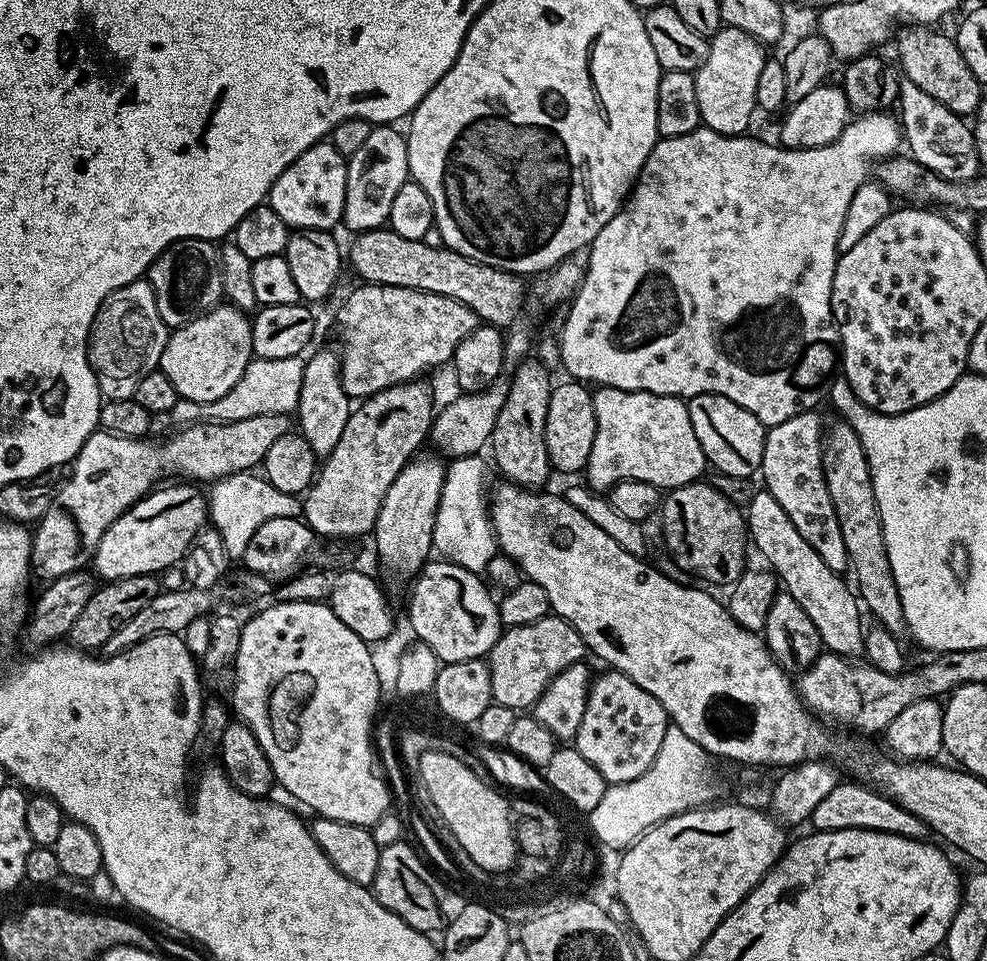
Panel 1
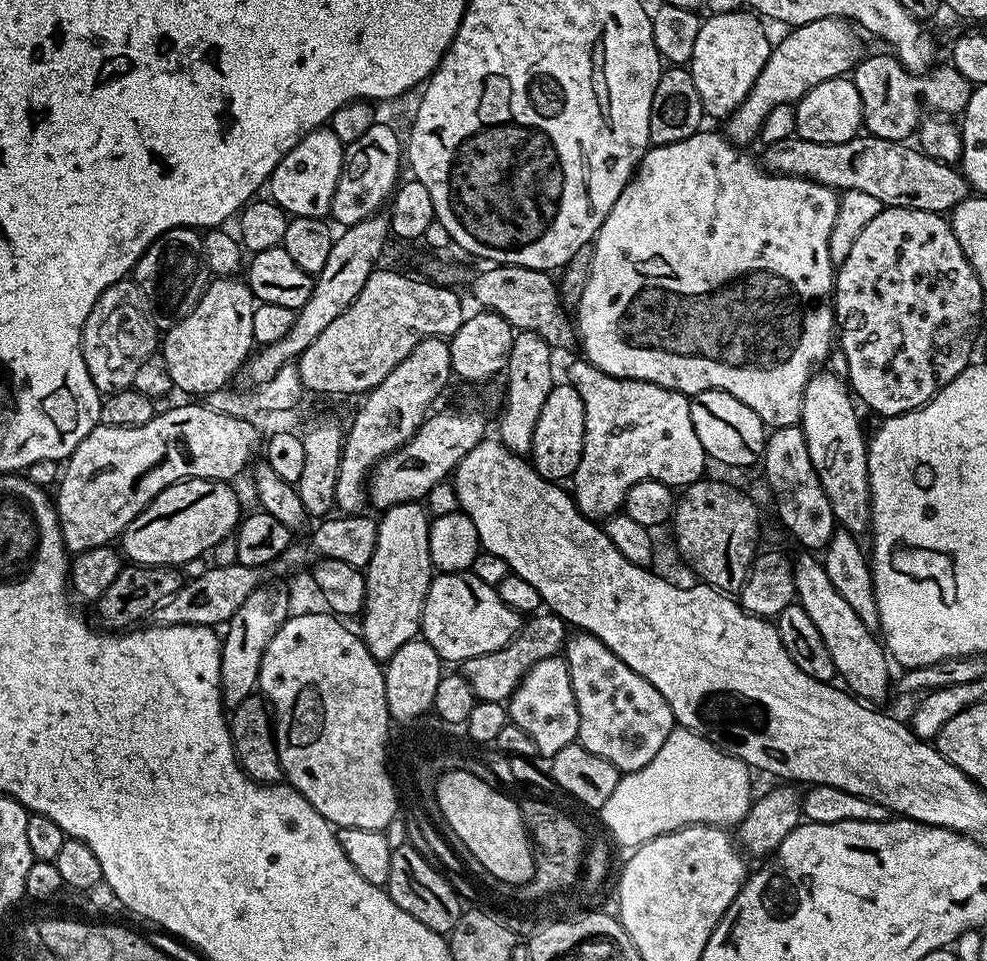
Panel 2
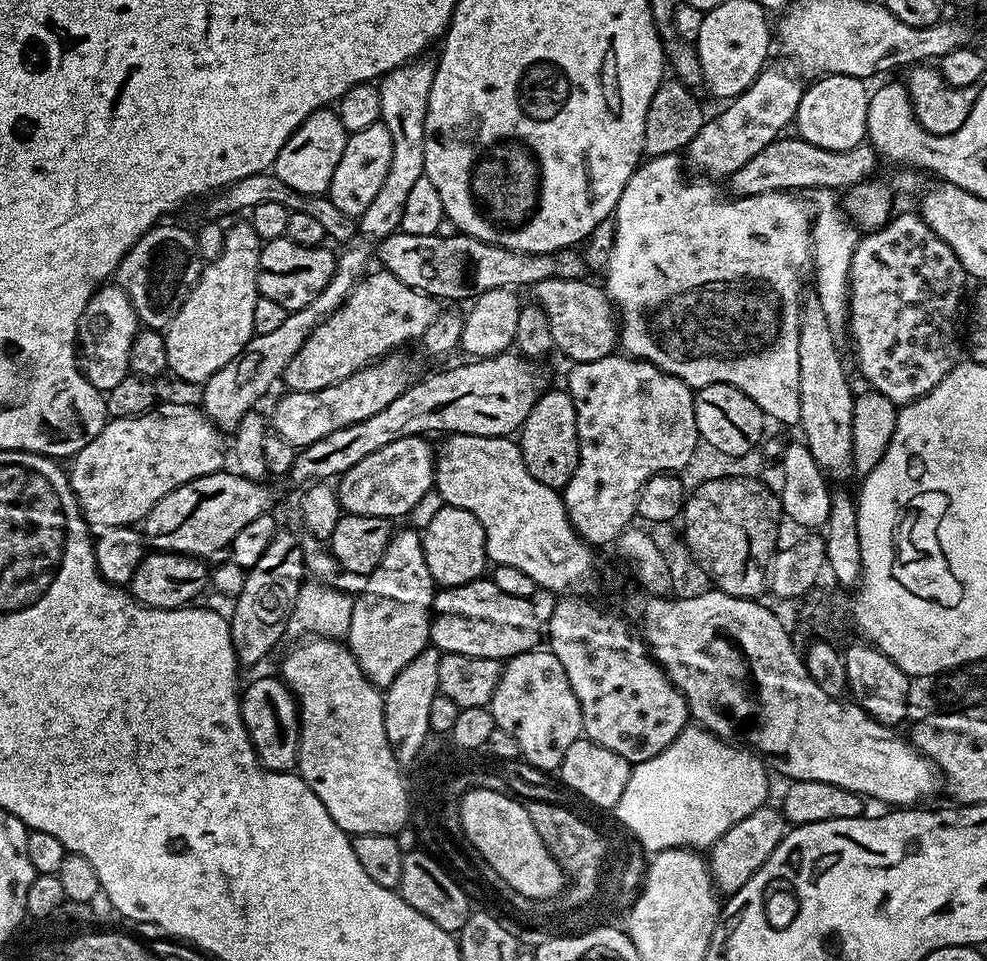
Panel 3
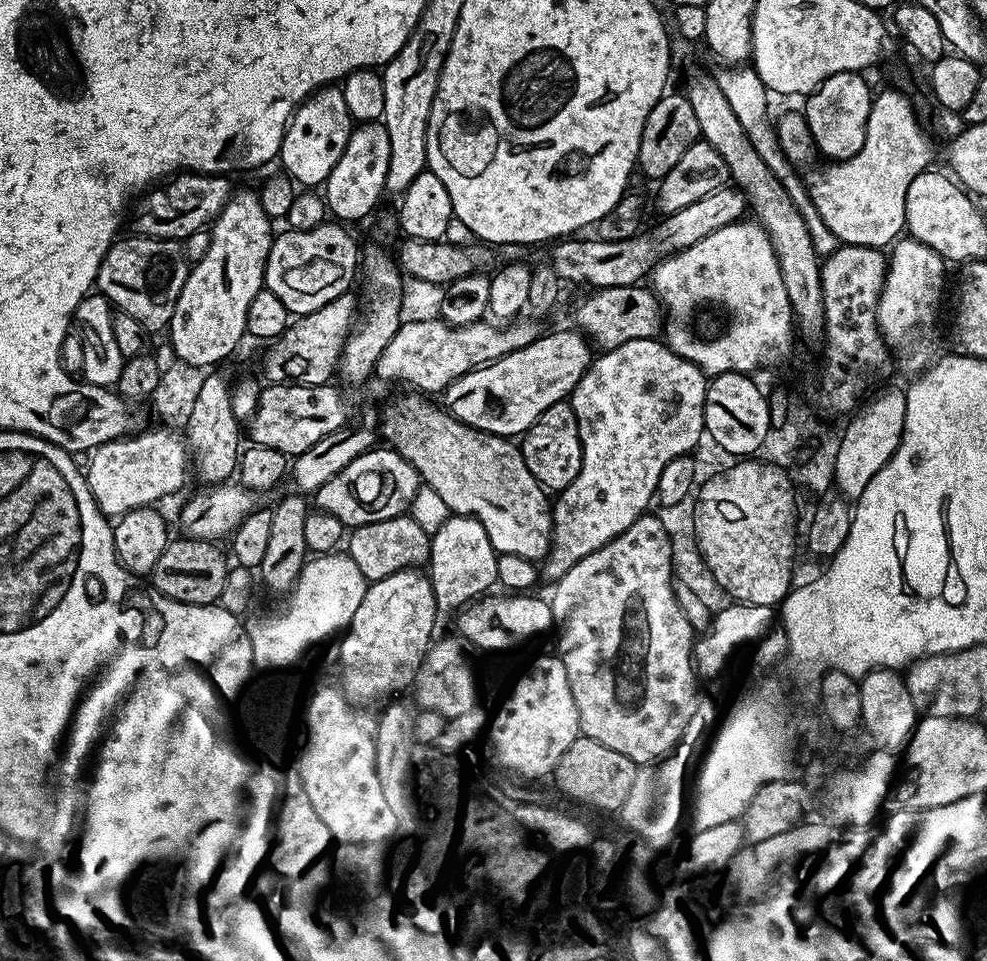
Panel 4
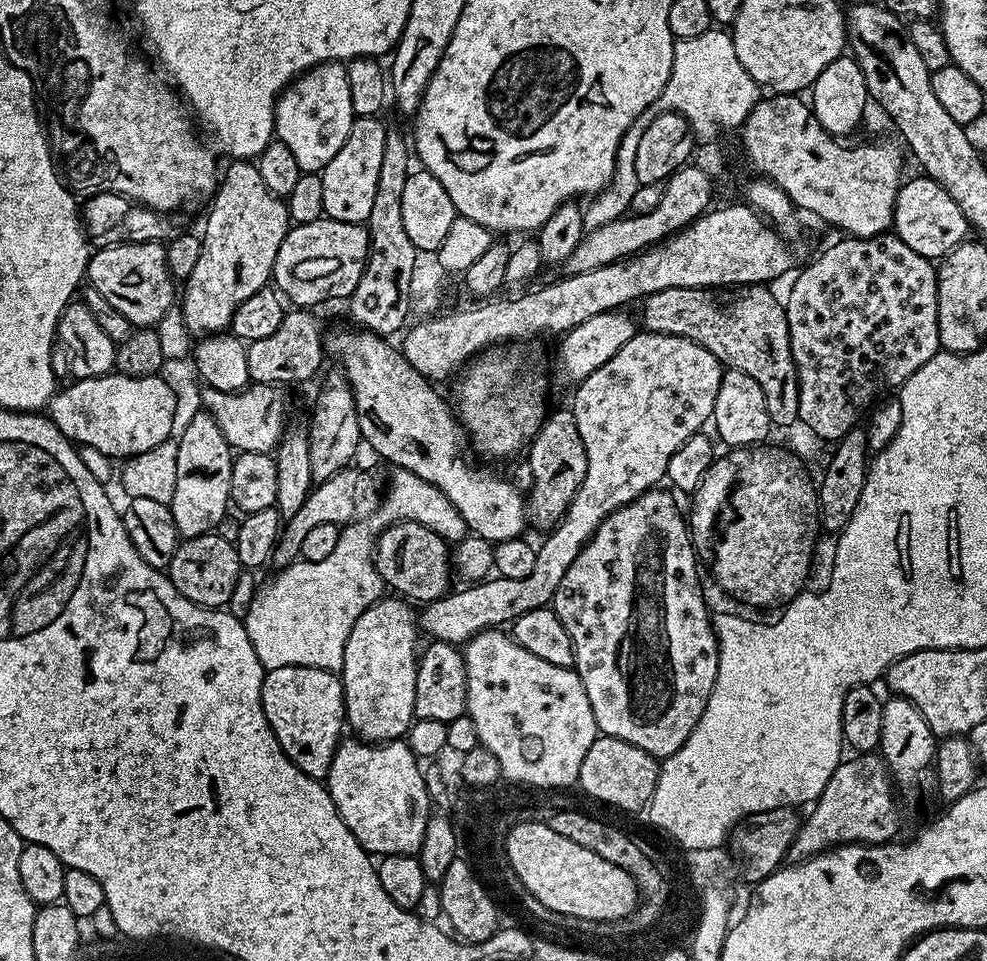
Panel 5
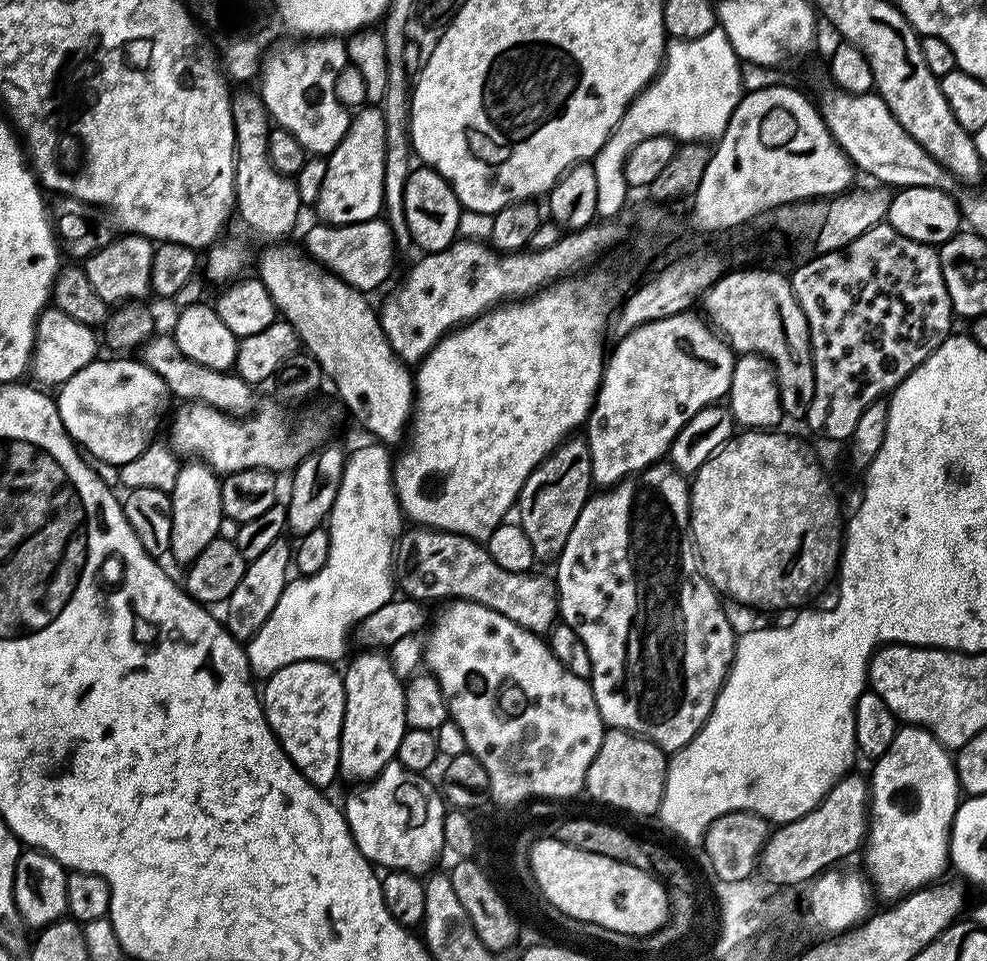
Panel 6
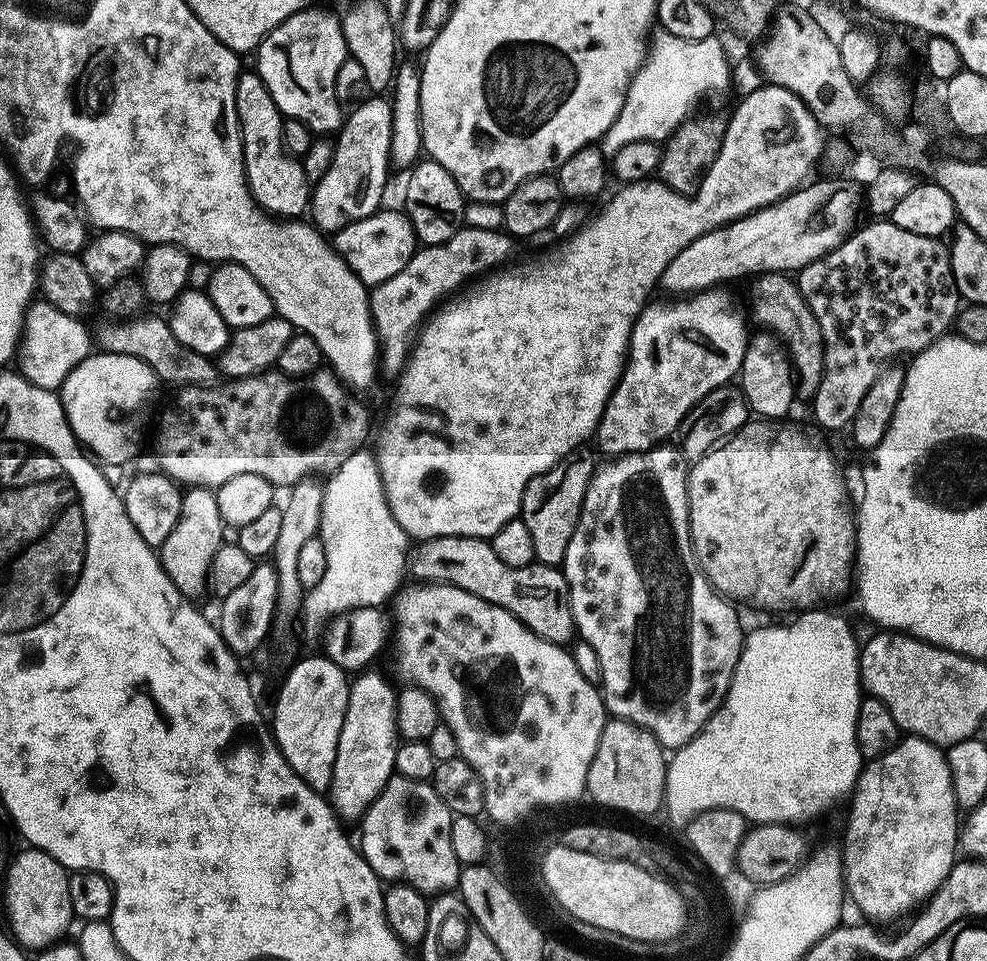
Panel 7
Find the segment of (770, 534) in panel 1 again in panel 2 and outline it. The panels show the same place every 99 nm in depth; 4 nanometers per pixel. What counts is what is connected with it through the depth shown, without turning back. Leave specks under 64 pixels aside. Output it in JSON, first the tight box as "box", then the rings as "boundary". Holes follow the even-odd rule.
{"box":[792,554,892,702],"boundary":[[[800,554],[804,556],[795,557],[792,573],[794,574],[794,582],[796,586],[796,600],[806,610],[806,614],[810,614],[810,622],[814,622],[814,626],[818,626],[818,630],[822,634],[822,642],[826,642],[826,650],[830,650],[830,658],[834,658],[834,666],[836,667],[836,675],[846,685],[847,691],[853,696],[864,702],[876,702],[872,700],[884,700],[888,696],[888,683],[891,682],[892,676],[888,673],[888,664],[890,665],[890,657],[877,635],[866,628],[862,624],[858,615],[854,614],[854,609],[834,590],[833,583],[826,576],[826,570],[823,563],[819,559],[816,560],[815,555]]]}

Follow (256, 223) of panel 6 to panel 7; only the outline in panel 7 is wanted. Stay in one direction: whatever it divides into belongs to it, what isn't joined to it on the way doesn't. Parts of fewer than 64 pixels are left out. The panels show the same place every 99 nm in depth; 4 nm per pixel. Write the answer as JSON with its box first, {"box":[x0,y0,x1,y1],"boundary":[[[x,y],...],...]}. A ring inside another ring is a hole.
{"box":[236,71,310,218],"boundary":[[[241,71],[236,83],[236,113],[240,119],[240,137],[244,143],[244,173],[248,176],[248,188],[256,203],[265,212],[277,218],[300,218],[310,208],[310,181],[304,172],[304,165],[297,157],[284,147],[284,121],[285,117],[280,115],[278,106],[266,90],[262,78],[255,71]]]}

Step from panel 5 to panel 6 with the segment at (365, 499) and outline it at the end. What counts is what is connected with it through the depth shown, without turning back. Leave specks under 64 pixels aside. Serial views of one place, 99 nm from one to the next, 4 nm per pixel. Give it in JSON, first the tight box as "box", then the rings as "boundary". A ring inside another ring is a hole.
{"box":[224,536,294,642],"boundary":[[[286,536],[279,538],[265,553],[249,561],[237,589],[227,600],[228,616],[224,618],[224,624],[236,640],[247,642],[255,637],[261,626],[265,624],[266,618],[273,612],[274,606],[278,604],[278,598],[281,597],[282,590],[290,579],[288,568],[290,572],[294,560],[294,546],[291,539],[288,539],[290,538]]]}

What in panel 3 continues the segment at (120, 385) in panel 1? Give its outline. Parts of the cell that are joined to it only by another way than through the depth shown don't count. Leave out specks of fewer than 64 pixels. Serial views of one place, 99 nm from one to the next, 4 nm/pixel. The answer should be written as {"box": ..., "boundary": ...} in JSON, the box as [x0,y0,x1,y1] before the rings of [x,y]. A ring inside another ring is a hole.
{"box":[78,282,138,394],"boundary":[[[108,282],[97,288],[96,293],[86,302],[78,329],[78,352],[82,357],[82,371],[101,394],[106,394],[122,378],[130,375],[130,346],[138,331],[136,311],[130,298],[115,283]]]}

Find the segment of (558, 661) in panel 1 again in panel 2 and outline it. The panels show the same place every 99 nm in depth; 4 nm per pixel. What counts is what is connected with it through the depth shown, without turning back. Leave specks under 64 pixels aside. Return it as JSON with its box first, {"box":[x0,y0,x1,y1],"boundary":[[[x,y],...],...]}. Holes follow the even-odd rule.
{"box":[462,610,569,704],"boundary":[[[551,610],[541,611],[521,623],[516,637],[505,648],[499,648],[490,654],[478,654],[478,658],[463,661],[462,674],[466,682],[470,682],[477,700],[504,704],[535,664],[551,656],[561,655],[569,635],[569,625],[565,624],[561,616]]]}

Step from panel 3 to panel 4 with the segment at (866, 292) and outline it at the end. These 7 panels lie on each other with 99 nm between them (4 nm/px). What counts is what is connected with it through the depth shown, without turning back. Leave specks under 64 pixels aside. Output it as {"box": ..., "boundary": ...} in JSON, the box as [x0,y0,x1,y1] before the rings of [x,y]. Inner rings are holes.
{"box":[876,238,946,374],"boundary":[[[911,238],[897,239],[888,256],[888,273],[876,307],[876,325],[880,327],[897,369],[919,374],[937,359],[936,319],[944,300],[944,267],[946,261],[930,246]]]}

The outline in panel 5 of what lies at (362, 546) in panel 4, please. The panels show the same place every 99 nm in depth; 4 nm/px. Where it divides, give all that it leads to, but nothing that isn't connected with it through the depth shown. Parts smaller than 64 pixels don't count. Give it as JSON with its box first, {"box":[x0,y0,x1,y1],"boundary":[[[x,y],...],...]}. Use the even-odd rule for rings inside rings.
{"box":[374,520,450,602],"boundary":[[[400,520],[397,524],[391,524],[383,529],[376,538],[376,551],[374,553],[374,572],[379,579],[383,580],[389,589],[393,588],[397,597],[409,602],[427,602],[437,600],[439,596],[449,591],[448,570],[450,574],[450,544],[443,535],[434,530],[426,530],[413,520]]]}

